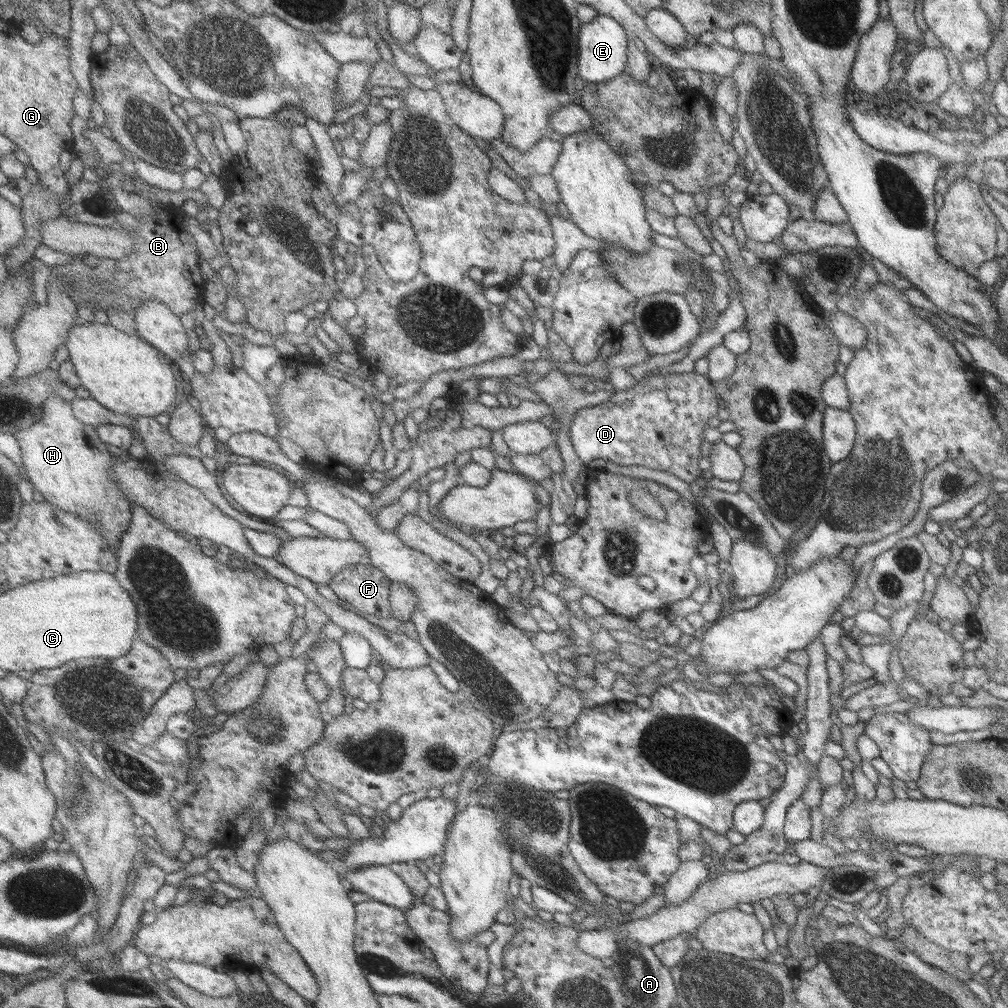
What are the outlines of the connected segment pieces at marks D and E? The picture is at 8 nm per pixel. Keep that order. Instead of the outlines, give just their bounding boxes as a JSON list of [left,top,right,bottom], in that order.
[[570,370,716,484],[579,15,629,84]]

